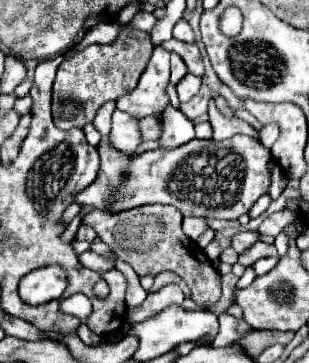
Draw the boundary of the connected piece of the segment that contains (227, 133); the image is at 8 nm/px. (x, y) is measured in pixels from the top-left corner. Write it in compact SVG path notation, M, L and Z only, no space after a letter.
M210 102L210 106L208 106L208 116L210 116L212 130L214 130L214 136L212 136L214 140L226 140L226 138L230 138L234 134L244 134L244 132L248 136L258 138L258 132L250 124L246 124L240 118L226 118L226 116L222 116L214 102Z

